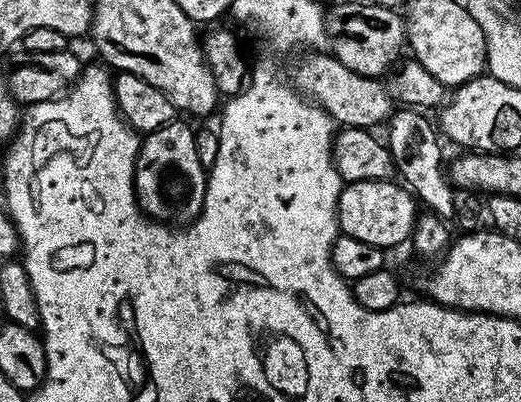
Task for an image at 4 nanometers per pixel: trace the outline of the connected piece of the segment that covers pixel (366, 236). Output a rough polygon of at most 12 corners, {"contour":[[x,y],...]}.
{"contour":[[393,180],[342,185],[340,233],[408,243],[419,206]]}

